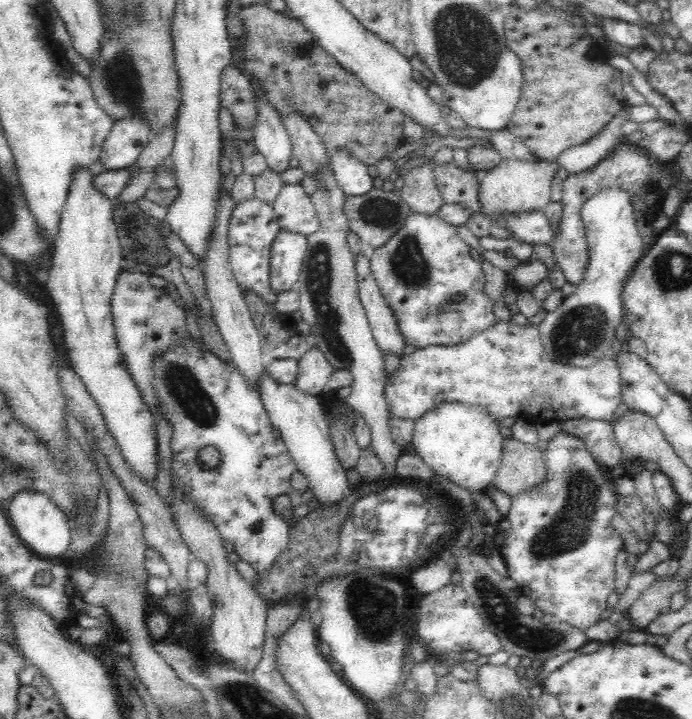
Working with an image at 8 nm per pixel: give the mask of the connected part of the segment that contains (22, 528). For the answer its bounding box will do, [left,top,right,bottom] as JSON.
[5,490,73,559]

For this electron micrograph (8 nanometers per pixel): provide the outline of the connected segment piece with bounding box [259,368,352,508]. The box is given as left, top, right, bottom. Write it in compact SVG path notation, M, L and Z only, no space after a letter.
M266 368L260 375L259 396L278 436L285 442L287 450L295 460L297 470L308 479L312 496L322 508L336 506L344 496L352 492L352 487L347 479L347 470L336 456L323 401L301 392L294 385L275 382Z

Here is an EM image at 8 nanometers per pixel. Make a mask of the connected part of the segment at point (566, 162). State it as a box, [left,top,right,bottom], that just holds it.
[557,105,627,175]

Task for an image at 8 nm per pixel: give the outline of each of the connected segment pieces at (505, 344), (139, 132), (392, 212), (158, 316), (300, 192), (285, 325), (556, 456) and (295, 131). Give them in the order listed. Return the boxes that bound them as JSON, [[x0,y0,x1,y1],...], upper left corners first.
[[384,320,622,425],[99,118,149,170],[344,186,413,249],[110,272,187,418],[272,183,319,236],[243,291,310,366],[494,432,623,631],[283,112,327,178]]

